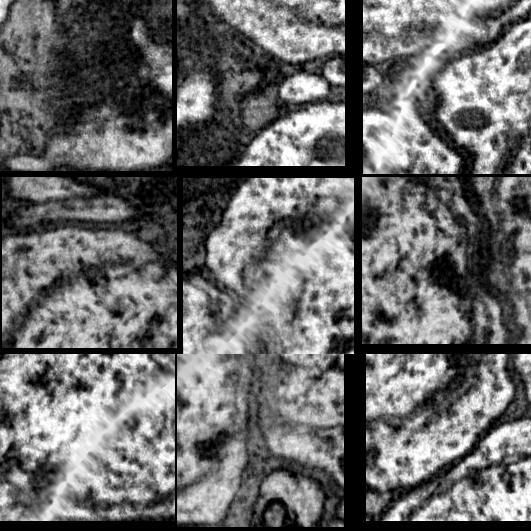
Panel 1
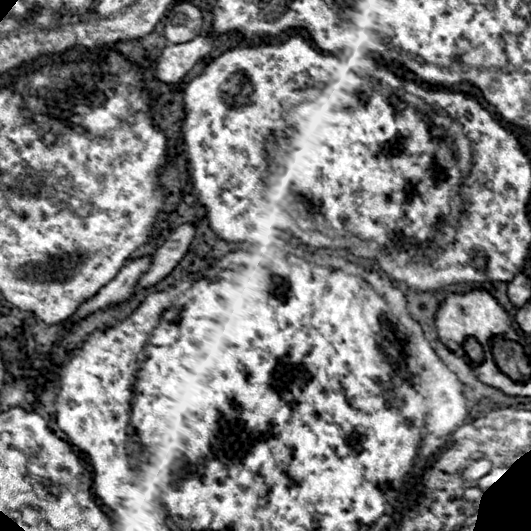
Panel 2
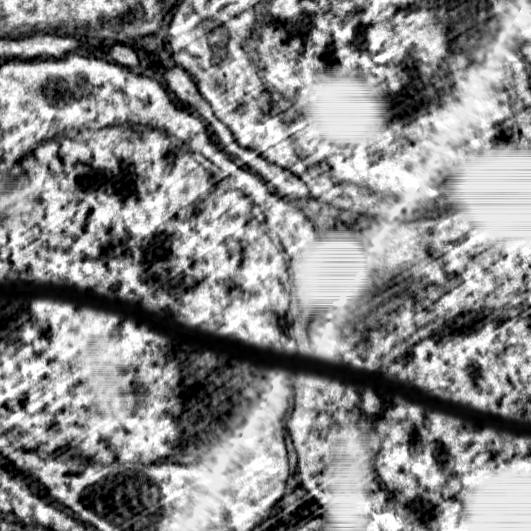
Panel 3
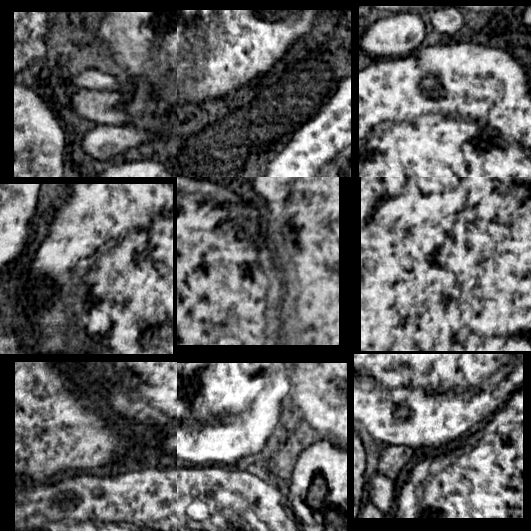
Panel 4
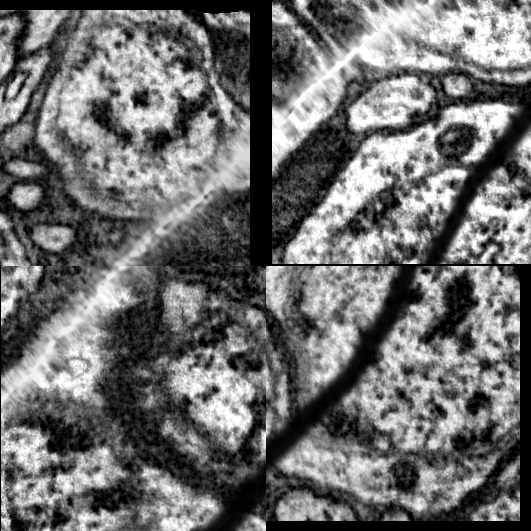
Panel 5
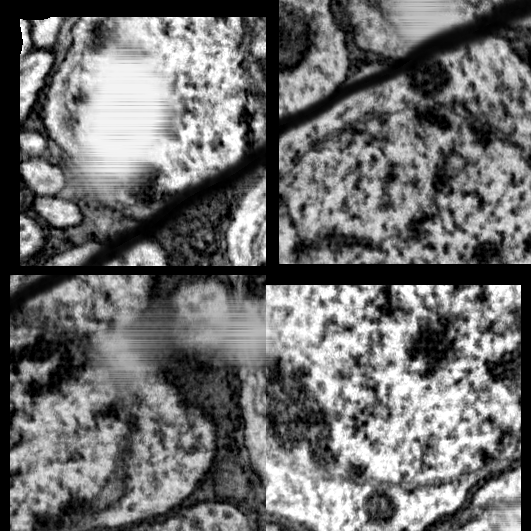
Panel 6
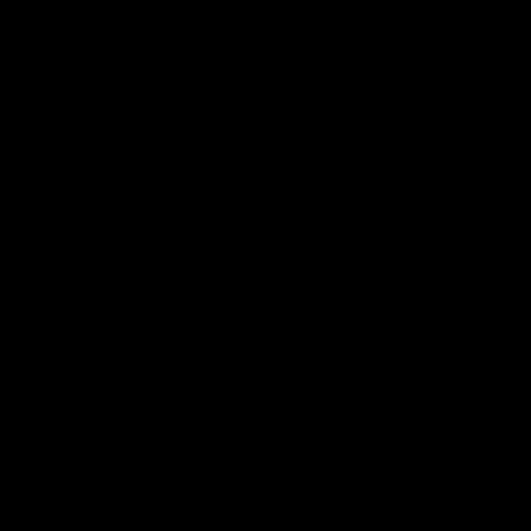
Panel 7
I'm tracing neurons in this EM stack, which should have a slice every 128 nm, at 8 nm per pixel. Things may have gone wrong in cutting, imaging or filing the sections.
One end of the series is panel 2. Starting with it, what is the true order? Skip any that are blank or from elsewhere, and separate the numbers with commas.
2, 1, 4, 5, 6, 3

